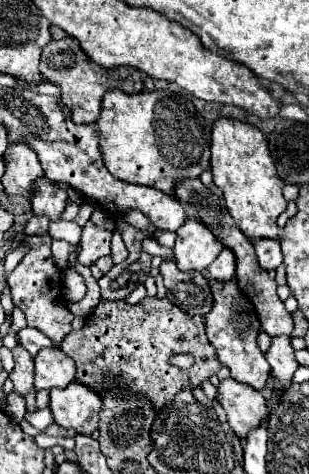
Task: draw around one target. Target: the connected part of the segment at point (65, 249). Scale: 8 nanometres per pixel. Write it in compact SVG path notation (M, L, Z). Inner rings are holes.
M58 239L52 241L54 261L56 261L56 265L58 265L62 271L66 269L66 263L68 263L68 255L70 255L70 251L78 251L78 245L70 245L70 243L66 243L66 241L58 241Z

